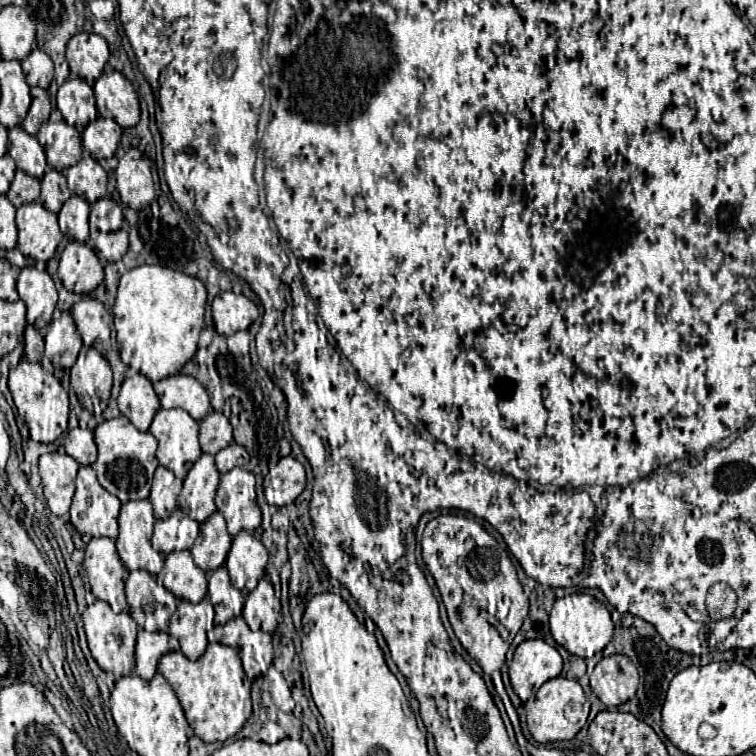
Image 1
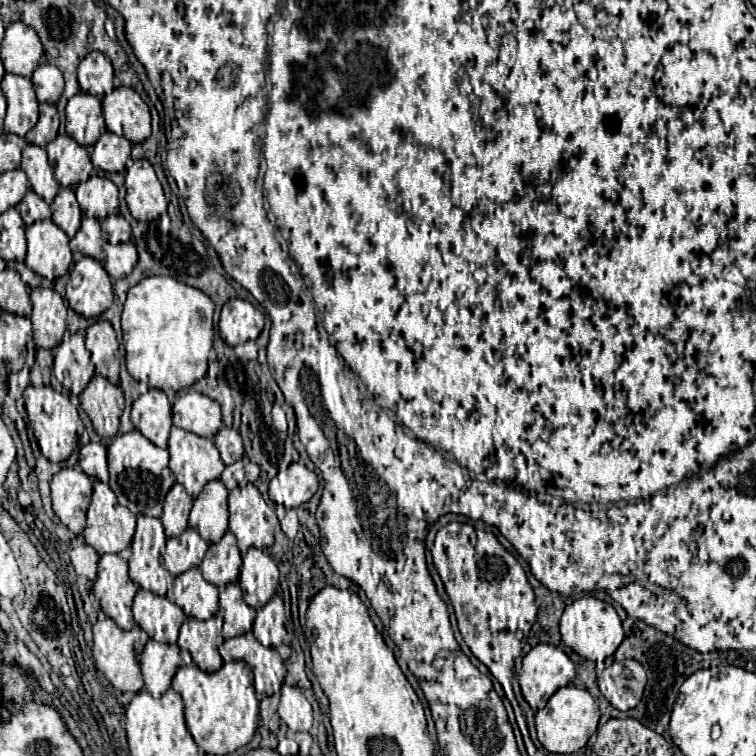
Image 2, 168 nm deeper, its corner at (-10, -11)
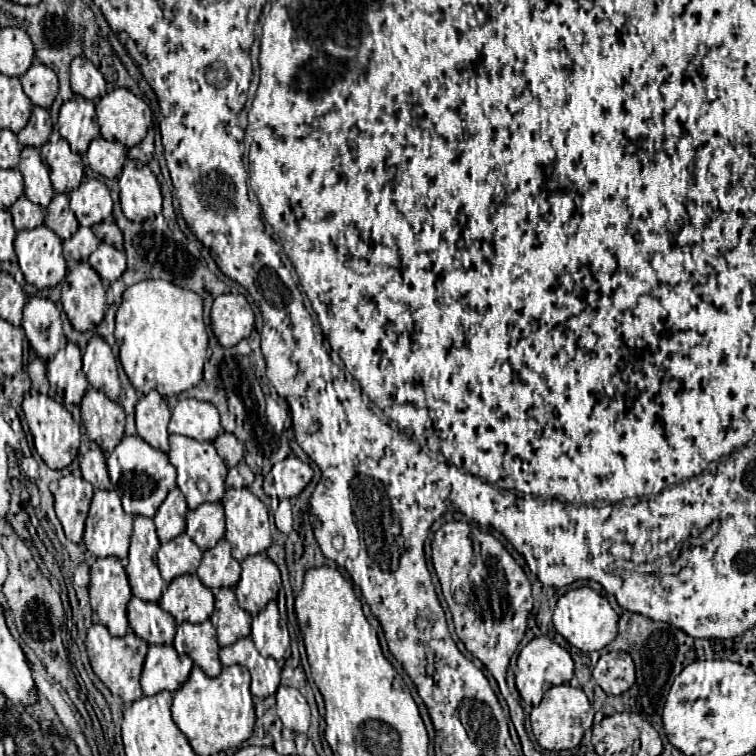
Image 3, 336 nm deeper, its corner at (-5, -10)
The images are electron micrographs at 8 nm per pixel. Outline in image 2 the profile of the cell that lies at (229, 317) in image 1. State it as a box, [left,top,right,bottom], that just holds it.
[219,300,265,346]

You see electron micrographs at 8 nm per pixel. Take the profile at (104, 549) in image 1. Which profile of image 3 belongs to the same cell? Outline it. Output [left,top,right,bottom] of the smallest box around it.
[88,557,132,637]

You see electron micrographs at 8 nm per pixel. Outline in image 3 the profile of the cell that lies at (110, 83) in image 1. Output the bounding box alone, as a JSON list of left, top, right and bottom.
[96,89,152,147]

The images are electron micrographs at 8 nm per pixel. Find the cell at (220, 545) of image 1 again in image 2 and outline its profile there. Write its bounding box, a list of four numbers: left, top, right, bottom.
[199,532,241,586]

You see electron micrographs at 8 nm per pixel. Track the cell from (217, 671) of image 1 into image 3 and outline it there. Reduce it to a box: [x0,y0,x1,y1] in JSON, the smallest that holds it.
[172,665,254,755]

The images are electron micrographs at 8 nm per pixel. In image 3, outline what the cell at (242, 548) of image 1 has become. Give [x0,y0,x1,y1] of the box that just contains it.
[234,553,280,615]

